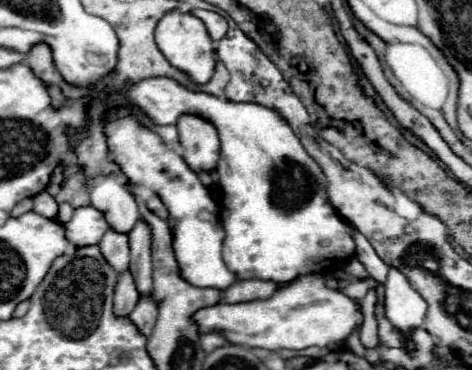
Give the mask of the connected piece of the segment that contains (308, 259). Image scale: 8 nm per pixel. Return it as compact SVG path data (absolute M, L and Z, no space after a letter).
M168 77L144 79L128 91L128 101L138 105L156 125L176 125L182 113L202 113L218 125L222 153L218 161L218 177L222 187L220 219L226 231L222 259L238 279L264 279L280 285L294 281L294 277L318 273L328 275L346 265L354 253L354 239L350 225L338 215L326 197L326 175L320 165L304 151L296 133L282 121L280 113L254 103L234 103L208 93L190 91Z

